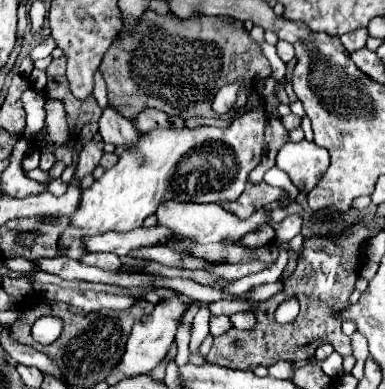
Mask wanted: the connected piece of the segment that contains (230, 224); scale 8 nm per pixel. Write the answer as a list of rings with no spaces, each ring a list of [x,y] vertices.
[[[164,202],[156,210],[158,224],[168,226],[170,230],[176,230],[180,236],[190,236],[198,240],[200,244],[210,244],[210,242],[238,242],[244,234],[256,230],[262,224],[268,224],[266,212],[258,210],[258,214],[252,214],[248,220],[238,220],[234,214],[228,214],[216,203],[201,204],[192,202]]]

